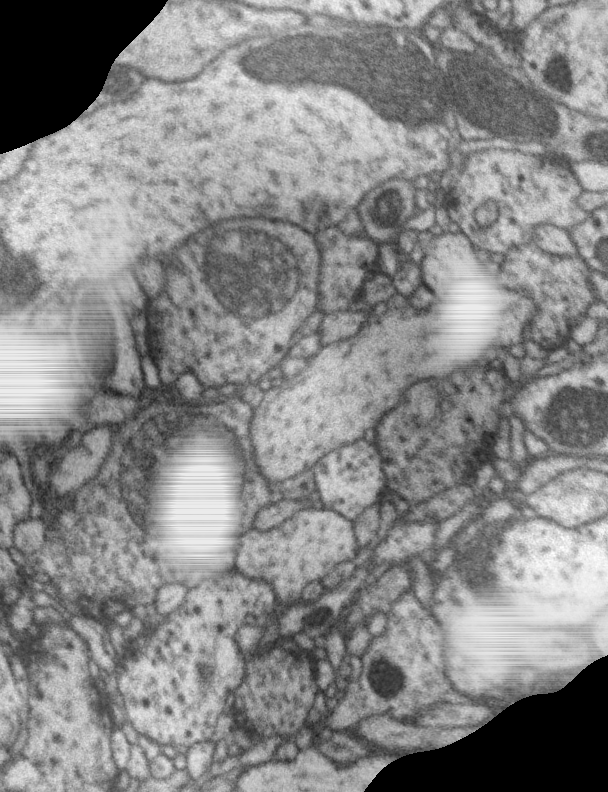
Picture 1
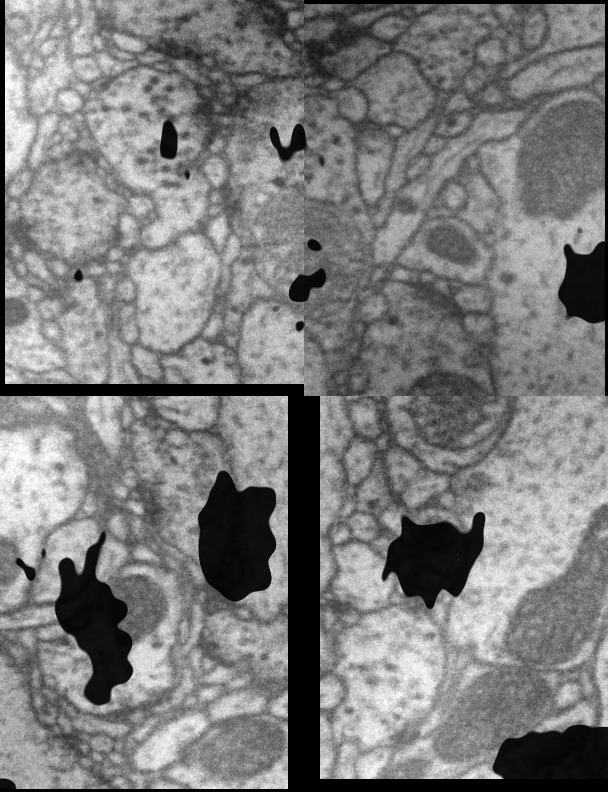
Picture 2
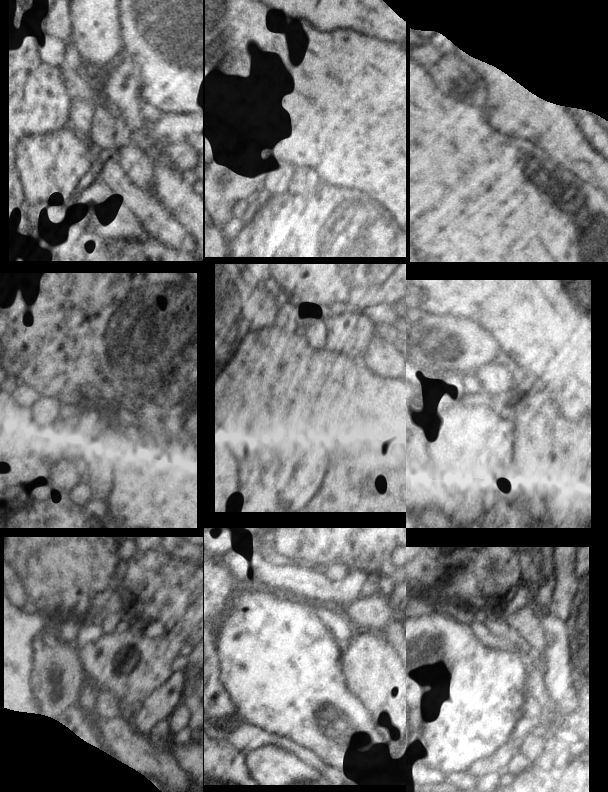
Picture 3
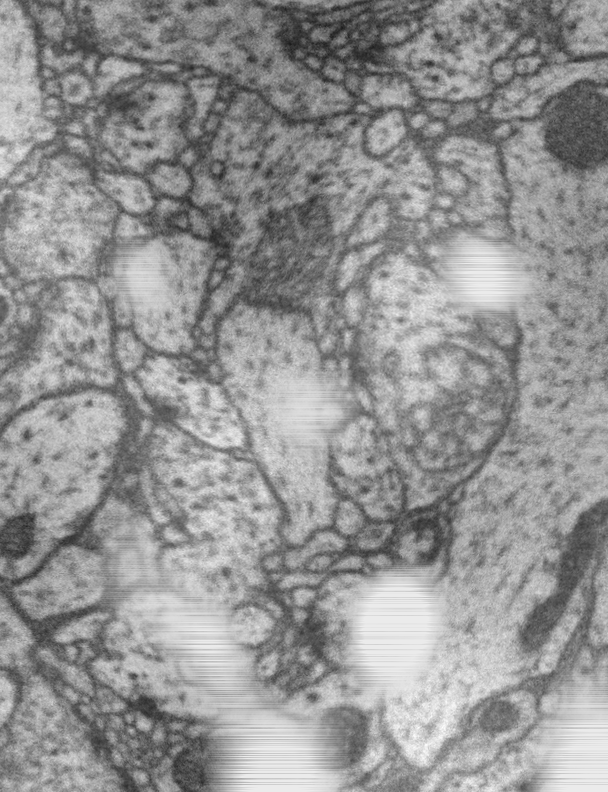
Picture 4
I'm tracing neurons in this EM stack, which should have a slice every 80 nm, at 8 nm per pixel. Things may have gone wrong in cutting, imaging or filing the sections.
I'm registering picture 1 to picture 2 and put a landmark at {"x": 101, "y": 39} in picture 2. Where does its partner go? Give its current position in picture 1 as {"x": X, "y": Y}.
{"x": 134, "y": 772}

